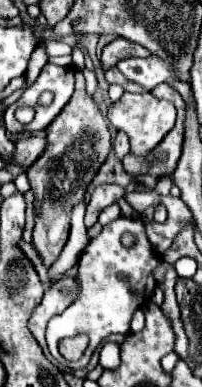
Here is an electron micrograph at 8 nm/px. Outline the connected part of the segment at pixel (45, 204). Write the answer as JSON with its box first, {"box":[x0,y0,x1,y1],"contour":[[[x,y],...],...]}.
{"box":[25,72,111,268],"contour":[[[81,72],[75,74],[77,82],[75,82],[75,92],[71,96],[71,100],[67,102],[67,108],[63,108],[63,112],[59,114],[59,120],[55,120],[55,124],[51,124],[51,128],[47,128],[47,148],[45,152],[25,170],[31,190],[33,194],[37,194],[35,200],[35,226],[33,226],[33,246],[37,250],[37,254],[43,258],[43,264],[49,268],[61,254],[67,238],[69,238],[69,220],[71,220],[71,210],[73,206],[81,204],[85,200],[85,190],[91,184],[91,180],[95,178],[97,170],[101,168],[101,164],[107,160],[107,154],[111,150],[111,134],[109,134],[109,126],[101,114],[101,110],[97,108],[97,104],[93,102],[93,98],[87,94],[85,90],[85,78]]]}

